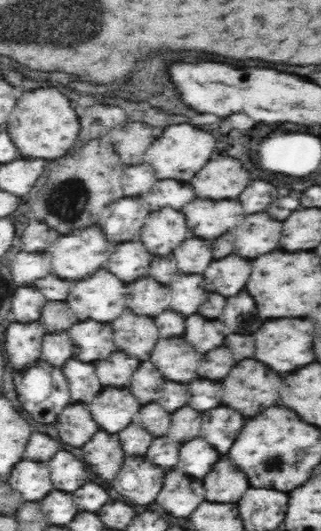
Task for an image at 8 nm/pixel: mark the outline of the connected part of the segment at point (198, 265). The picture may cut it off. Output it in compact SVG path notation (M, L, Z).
M188 238L174 250L174 256L178 260L178 268L184 274L202 274L212 262L212 240Z

